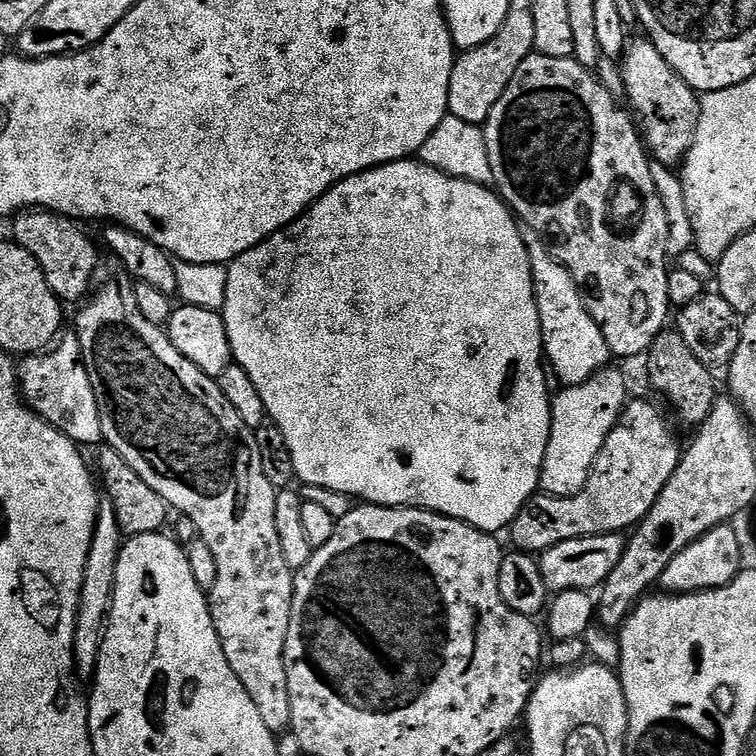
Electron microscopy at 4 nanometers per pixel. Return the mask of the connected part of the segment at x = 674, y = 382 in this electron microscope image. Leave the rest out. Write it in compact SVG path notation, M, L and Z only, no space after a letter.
M665 330L654 338L654 342L648 347L646 361L648 360L648 380L652 388L660 396L668 399L667 407L676 411L675 419L684 424L699 426L706 422L714 402L718 398L716 392L716 380L713 369L706 367L686 346L682 334L675 330Z

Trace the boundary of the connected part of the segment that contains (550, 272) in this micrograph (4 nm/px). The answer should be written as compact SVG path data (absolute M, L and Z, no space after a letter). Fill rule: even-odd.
M525 223L520 224L520 233L526 242L532 267L532 281L538 302L538 318L542 322L547 367L553 377L556 375L561 380L561 385L585 384L609 363L610 353L606 346L606 338L602 338L598 322L588 313L588 307L584 305L584 296L574 282L570 270L566 270L566 266L552 255L551 247L544 237L538 234L538 230Z

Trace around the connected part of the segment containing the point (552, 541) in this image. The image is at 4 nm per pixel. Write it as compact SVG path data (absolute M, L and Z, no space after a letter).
M629 399L614 430L610 430L602 450L598 450L598 458L594 458L584 489L573 496L550 496L547 494L531 496L522 506L522 510L518 510L518 514L510 525L511 547L529 554L542 554L546 550L550 550L562 542L570 542L574 538L605 536L615 532L624 534L635 529L650 510L650 506L654 506L658 494L662 494L662 486L666 486L666 482L670 482L682 455L682 443L680 444L675 430L672 429L673 421L671 419L668 421L664 417L665 409L661 408L656 404L651 404L648 400Z

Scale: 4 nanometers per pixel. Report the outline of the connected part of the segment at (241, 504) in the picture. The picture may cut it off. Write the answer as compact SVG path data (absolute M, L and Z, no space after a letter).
M119 275L102 285L100 293L98 288L77 314L74 325L81 340L86 371L97 394L104 440L107 447L118 450L118 454L138 470L146 486L162 494L169 509L190 518L199 539L210 546L218 565L218 579L206 595L226 662L230 662L230 670L238 674L238 682L246 686L246 694L254 698L254 706L258 706L258 714L268 729L274 734L287 733L292 719L284 647L290 630L294 570L286 558L282 558L282 542L278 542L278 529L274 526L277 489L273 488L270 478L262 474L262 454L258 454L255 431L244 424L217 381L178 354L178 346L170 342L167 331L143 316L142 310L138 310L132 277Z

